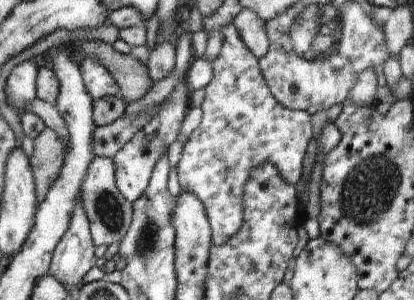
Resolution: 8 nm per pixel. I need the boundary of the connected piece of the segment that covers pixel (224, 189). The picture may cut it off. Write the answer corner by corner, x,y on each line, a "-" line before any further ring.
233,22
224,25
222,46
212,63
212,78
205,88
206,94
200,108
201,125
193,131
184,143
181,158
176,165
178,178
183,192
193,192
207,207
208,219
211,221
212,243
224,244
243,223
243,192
246,179
252,167
260,163
274,164
277,171
294,186
302,175
303,157
307,144
312,138
310,113
303,110
290,110
283,107
273,97
265,78
262,76
258,59
242,42
241,36

